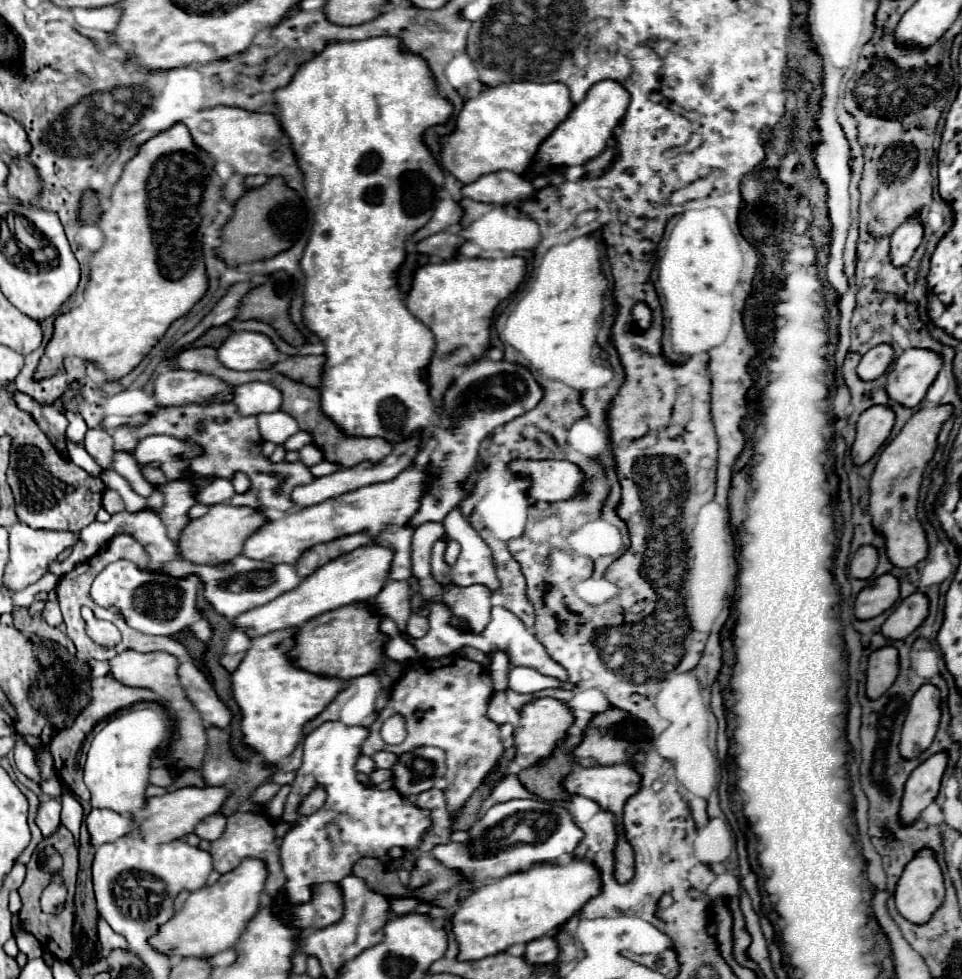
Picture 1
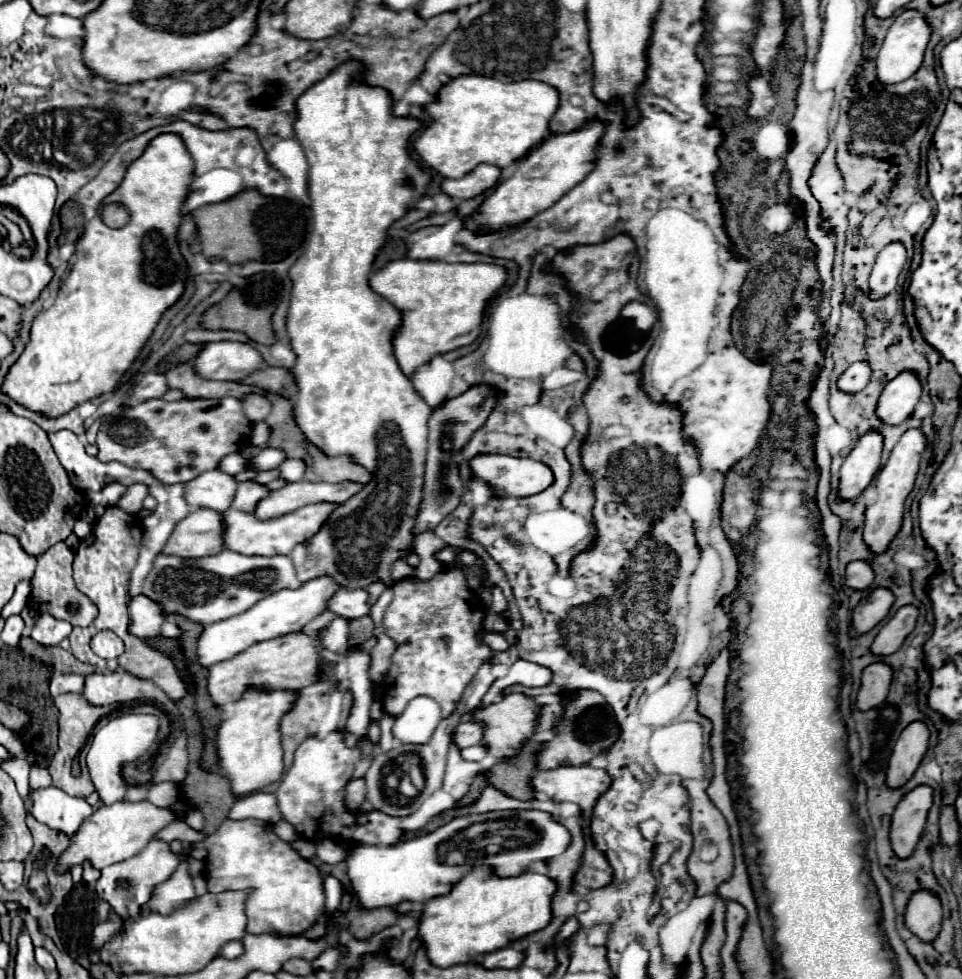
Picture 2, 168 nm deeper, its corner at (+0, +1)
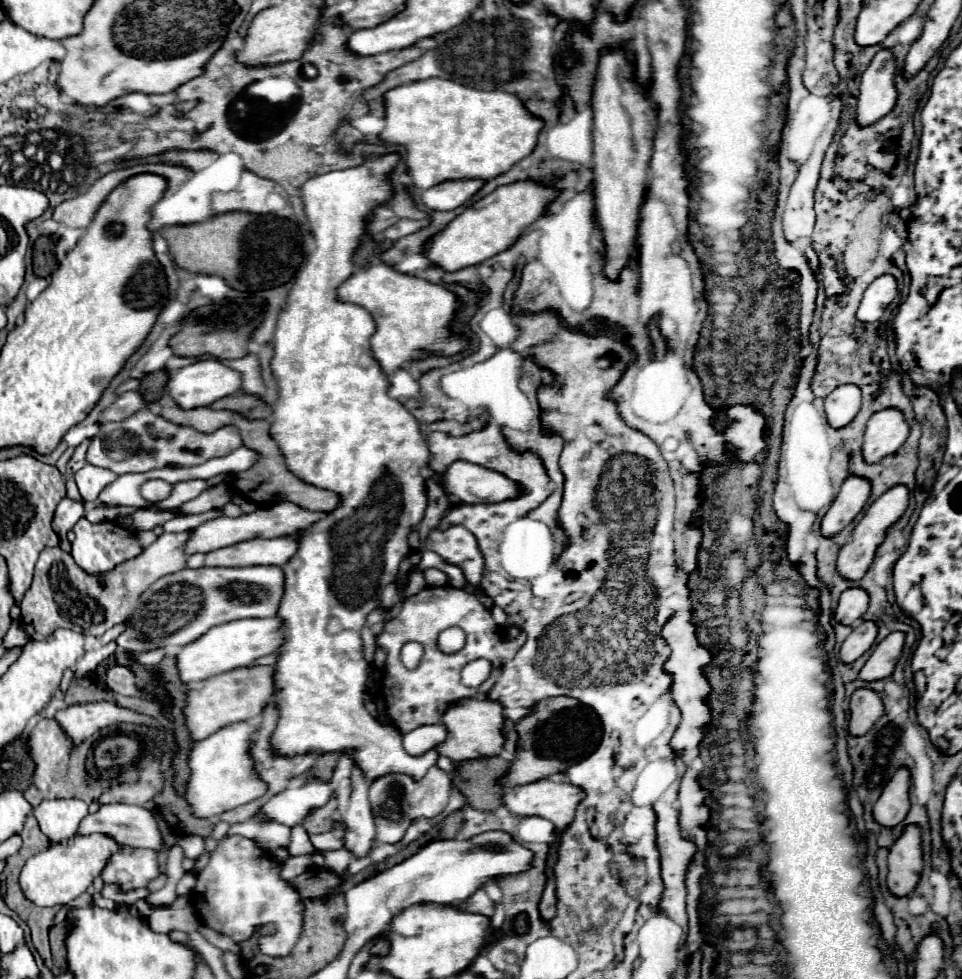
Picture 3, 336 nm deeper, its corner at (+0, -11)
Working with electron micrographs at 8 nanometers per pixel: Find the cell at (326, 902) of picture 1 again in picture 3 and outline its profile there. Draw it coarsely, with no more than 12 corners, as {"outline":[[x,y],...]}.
{"outline":[[244,836],[220,840],[190,900],[204,926],[290,954],[304,906]]}

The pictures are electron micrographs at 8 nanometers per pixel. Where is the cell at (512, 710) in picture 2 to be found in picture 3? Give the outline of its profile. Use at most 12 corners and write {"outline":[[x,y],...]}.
{"outline":[[456,700],[436,752],[454,762],[502,750],[502,706]]}

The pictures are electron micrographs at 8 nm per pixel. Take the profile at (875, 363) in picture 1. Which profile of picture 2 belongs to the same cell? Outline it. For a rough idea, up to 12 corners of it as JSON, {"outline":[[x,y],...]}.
{"outline":[[856,362],[838,378],[844,392],[860,392],[872,378],[868,362]]}

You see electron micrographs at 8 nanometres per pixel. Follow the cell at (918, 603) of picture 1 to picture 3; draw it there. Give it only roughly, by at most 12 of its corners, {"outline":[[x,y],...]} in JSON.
{"outline":[[892,632],[870,654],[860,680],[874,682],[892,674],[904,634]]}

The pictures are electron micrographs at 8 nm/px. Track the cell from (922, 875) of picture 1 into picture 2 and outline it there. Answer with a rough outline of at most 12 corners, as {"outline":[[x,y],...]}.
{"outline":[[926,888],[908,900],[906,928],[924,942],[942,922],[940,898]]}

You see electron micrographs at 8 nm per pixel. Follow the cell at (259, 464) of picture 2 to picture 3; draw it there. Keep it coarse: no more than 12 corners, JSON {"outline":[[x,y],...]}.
{"outline":[[190,480],[172,486],[168,498],[152,502],[152,508],[174,510],[198,498],[210,484]]}

